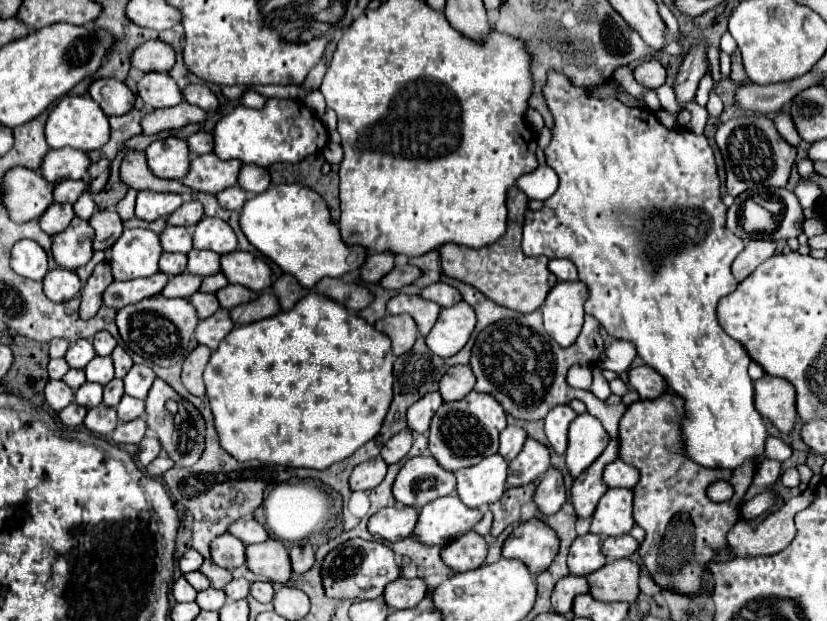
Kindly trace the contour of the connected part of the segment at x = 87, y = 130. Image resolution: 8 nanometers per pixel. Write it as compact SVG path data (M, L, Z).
M88 96L62 98L46 120L46 142L50 148L78 148L78 146L104 146L110 138L110 124L102 108Z

